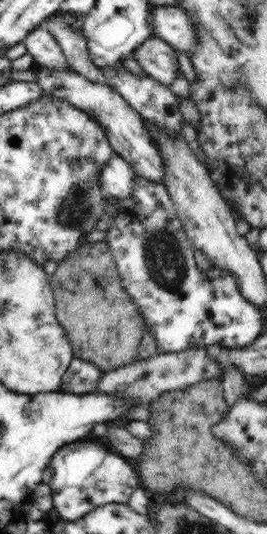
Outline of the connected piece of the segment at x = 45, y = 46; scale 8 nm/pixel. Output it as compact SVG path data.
M40 26L23 41L26 44L27 53L32 55L35 65L48 69L71 69L64 52L52 38L52 34L48 34Z

